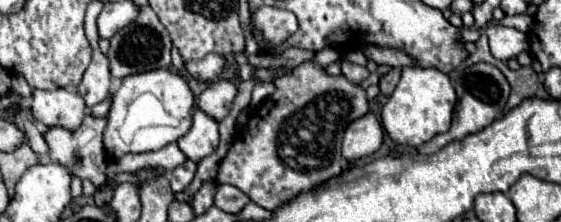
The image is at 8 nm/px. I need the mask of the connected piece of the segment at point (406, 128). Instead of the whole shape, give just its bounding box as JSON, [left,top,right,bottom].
[381,67,457,147]

